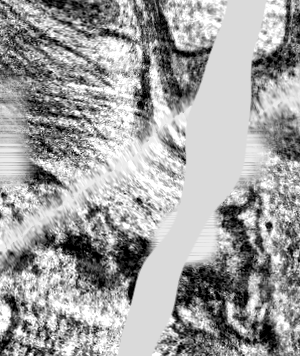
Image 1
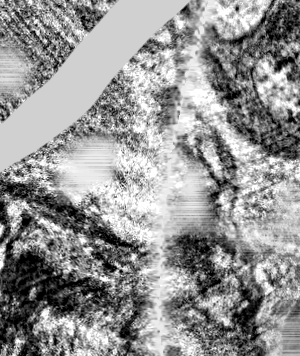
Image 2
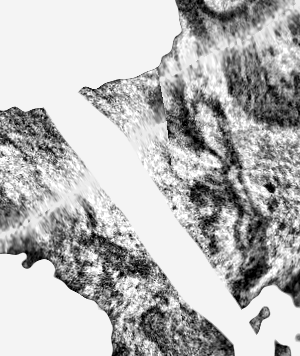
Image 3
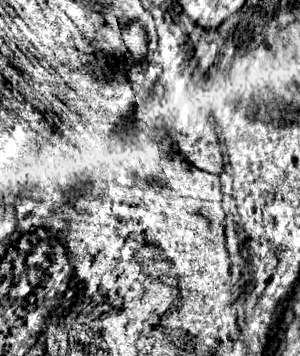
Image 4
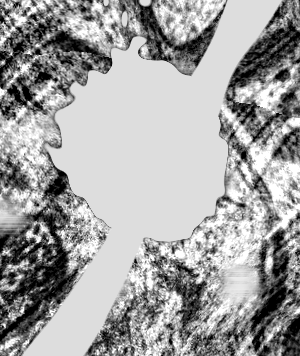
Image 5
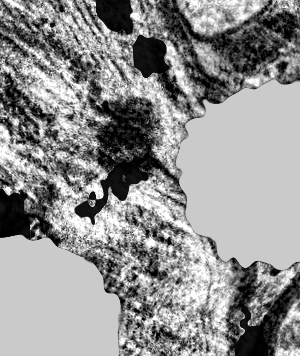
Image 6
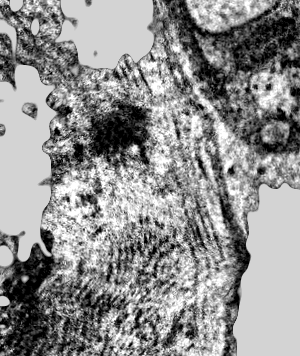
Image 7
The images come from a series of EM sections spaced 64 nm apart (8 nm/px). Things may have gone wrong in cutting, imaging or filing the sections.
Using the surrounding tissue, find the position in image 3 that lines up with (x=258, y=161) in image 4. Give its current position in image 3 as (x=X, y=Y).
(x=262, y=153)

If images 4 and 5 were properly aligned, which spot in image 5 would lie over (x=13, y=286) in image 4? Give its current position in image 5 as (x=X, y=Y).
(x=2, y=273)

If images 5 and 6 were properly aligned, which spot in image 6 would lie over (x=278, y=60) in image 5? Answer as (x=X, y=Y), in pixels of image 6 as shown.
(x=279, y=46)

